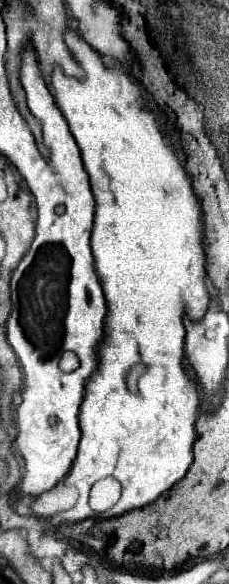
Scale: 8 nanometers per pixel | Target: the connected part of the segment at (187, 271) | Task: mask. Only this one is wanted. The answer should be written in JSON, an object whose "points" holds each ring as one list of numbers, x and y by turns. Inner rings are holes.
{"points":[[68,29,64,33,64,41,72,53,72,57,76,57,76,63,84,69,84,75,82,79,76,79,76,77,68,77,64,75,64,71,60,71,58,67,52,71,52,79,50,79,50,91,56,99,56,105,58,109,62,111,62,115,66,117,68,125,70,125,70,131,80,147,80,153,82,153,82,161,84,161,84,169,90,177,90,187,92,187,92,193,94,193,94,199,96,199,96,215,94,215,94,231,92,231,92,255,94,255,94,269,98,273,98,279,102,283,102,289,104,289,104,295,106,295,106,305,108,305,108,313,106,313,106,323,104,323,104,337,102,337,102,343,98,347,98,363,96,363,96,369,94,373,88,377,86,381,86,391,84,391,84,401,80,405,80,429,82,429,82,439,80,439,80,445,78,445,78,457,74,459,72,463,72,469,70,469,70,475,66,477,66,485,74,485,78,489,78,501,72,509,68,511,62,511,58,515,52,517,52,525,58,525,62,521,82,521,86,517,112,517,112,515,122,515,126,511,132,511,132,509,138,509,138,507,144,507,144,505,150,505,152,501,156,501,160,495,164,495,166,491,170,491,180,479,184,479,184,475,188,473,194,457,192,457,192,445,196,441,196,419,200,415,200,391,196,387,196,379,194,379,194,371,188,369,184,365,184,339,186,339,186,327,184,327,184,317,188,315,192,321,200,321,204,319,206,311,208,311,208,305,210,305,210,285,206,283,208,281,208,255,206,255,206,247,204,247,204,213,202,213,202,201,200,197,196,195,194,187,192,187,192,179,184,167,184,159,182,155,178,153,178,149,168,141,168,137,162,133,162,125,158,121,158,115,154,113,154,109,150,107,146,95,142,93,142,87,122,69,120,63,114,63,114,65,104,65,100,53,96,53,96,49,92,49,92,45,88,45,84,41,84,37,80,35,78,29],[136,363,144,363,148,365,146,373,140,377,138,381,138,389,140,389,140,395,134,395,126,389,126,375,128,375,128,369],[104,477,114,477,120,481,122,485,122,497,120,501,104,511,104,513,96,513,94,509,90,509,88,505,88,495,90,495,90,489,96,481,104,479]]}

